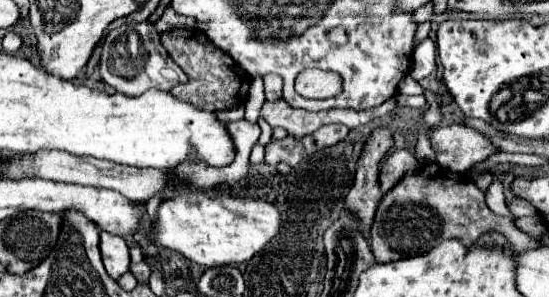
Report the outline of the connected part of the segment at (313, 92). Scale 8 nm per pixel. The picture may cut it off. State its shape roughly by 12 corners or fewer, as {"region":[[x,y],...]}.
{"region":[[304,69],[296,93],[314,99],[336,97],[338,73]]}

